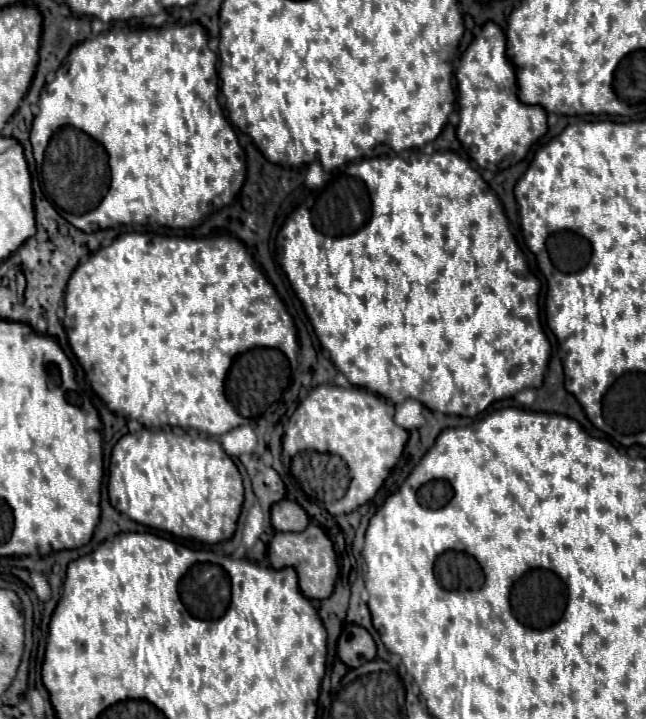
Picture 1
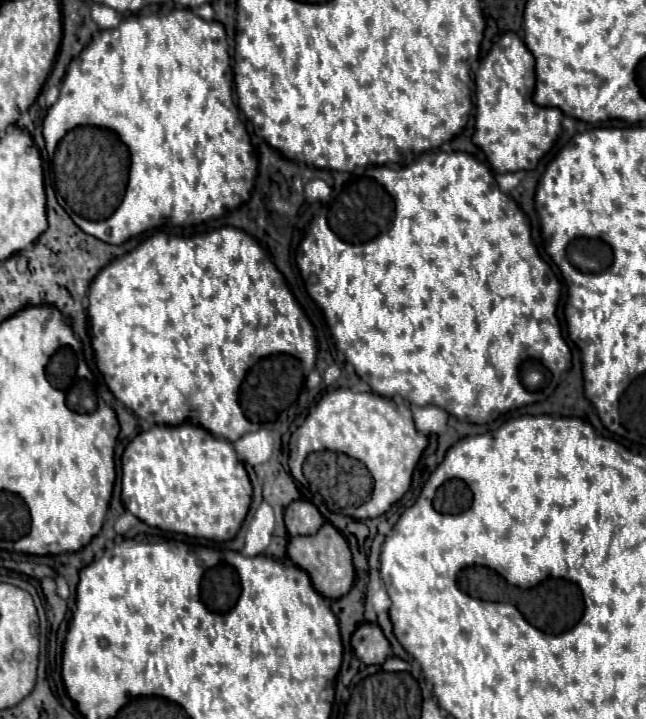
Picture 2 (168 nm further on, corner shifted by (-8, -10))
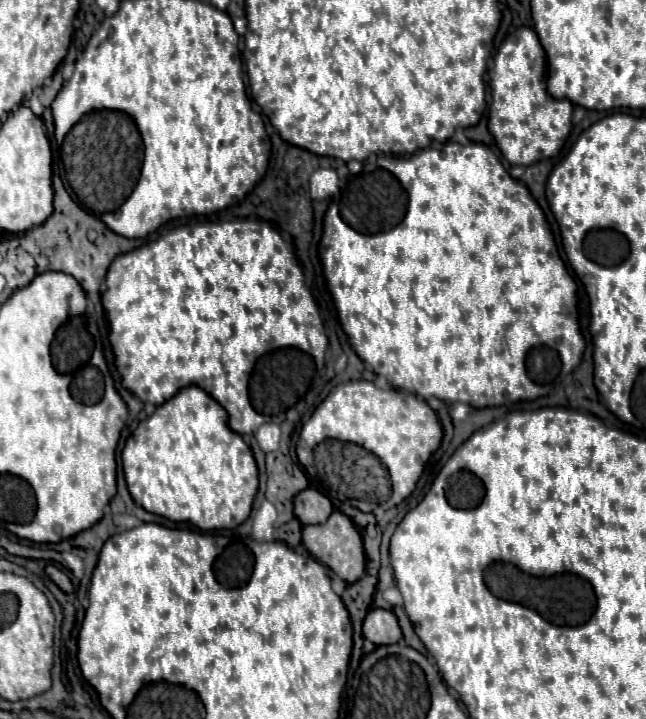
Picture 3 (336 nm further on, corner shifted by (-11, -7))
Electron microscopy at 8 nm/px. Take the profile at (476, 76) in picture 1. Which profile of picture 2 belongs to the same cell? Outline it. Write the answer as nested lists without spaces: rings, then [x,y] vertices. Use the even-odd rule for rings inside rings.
[[[505,33],[480,61],[475,75],[477,117],[473,141],[485,151],[495,173],[535,169],[539,159],[553,147],[561,131],[561,109],[539,107],[533,101],[535,59],[523,39]]]

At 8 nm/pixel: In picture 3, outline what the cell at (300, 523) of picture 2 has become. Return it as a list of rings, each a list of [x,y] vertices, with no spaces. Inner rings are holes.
[[[306,488],[294,498],[294,516],[304,524],[324,524],[332,514],[332,504],[318,490]]]

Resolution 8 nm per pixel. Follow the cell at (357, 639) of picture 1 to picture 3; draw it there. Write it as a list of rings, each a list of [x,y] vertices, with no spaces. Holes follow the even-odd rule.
[[[370,610],[366,620],[364,620],[364,628],[362,634],[366,640],[370,640],[374,646],[388,646],[388,644],[396,644],[402,638],[398,620],[394,616],[394,612],[390,610]]]

